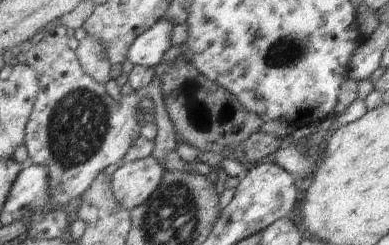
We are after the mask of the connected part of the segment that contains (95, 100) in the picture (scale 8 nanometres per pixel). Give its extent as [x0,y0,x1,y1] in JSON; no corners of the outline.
[22,22,146,208]

